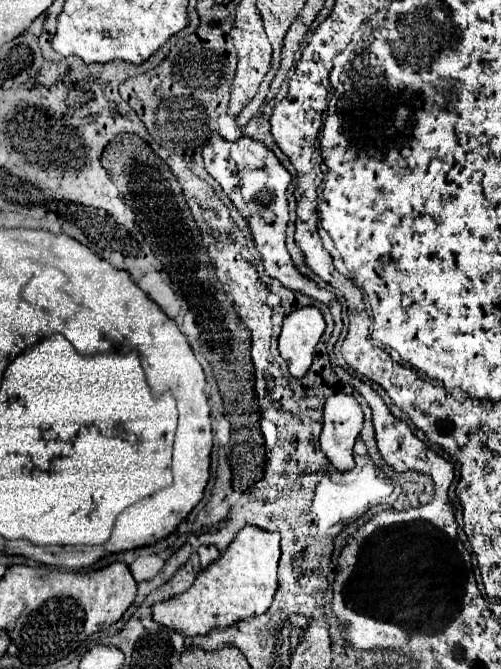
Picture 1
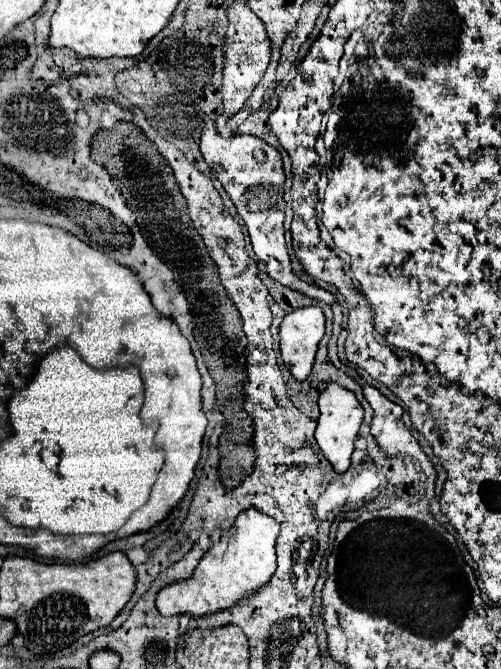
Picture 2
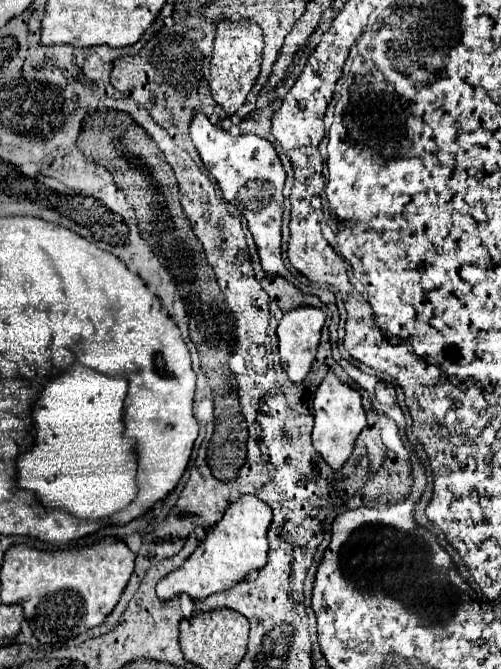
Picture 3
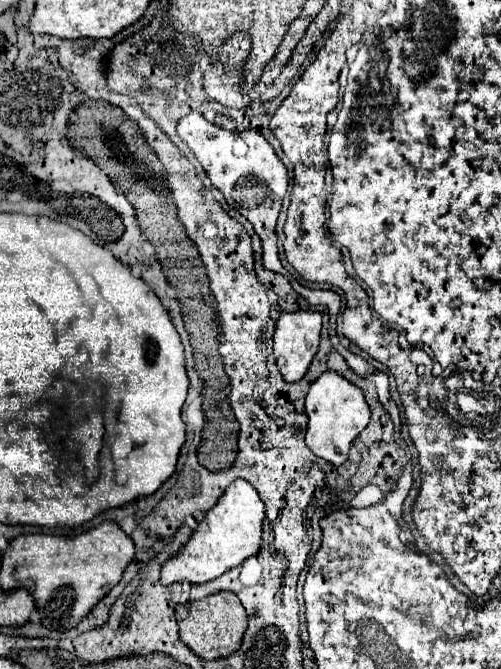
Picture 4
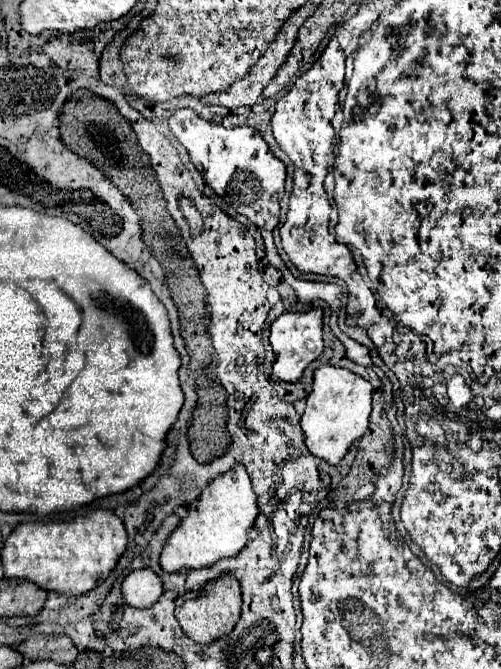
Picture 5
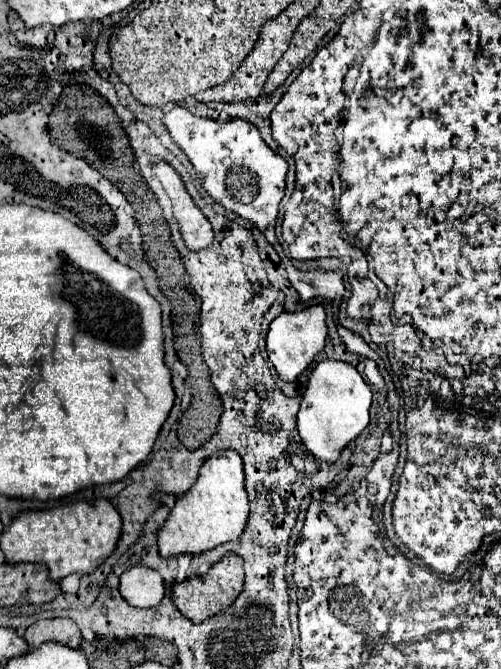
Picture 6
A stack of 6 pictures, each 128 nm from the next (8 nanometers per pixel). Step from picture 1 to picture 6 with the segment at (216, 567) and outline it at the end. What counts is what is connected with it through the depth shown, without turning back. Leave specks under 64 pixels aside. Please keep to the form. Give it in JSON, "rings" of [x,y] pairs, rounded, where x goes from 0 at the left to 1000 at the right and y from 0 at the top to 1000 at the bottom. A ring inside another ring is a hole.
{"rings":[[[439,673],[427,676],[419,685],[407,688],[399,706],[395,706],[395,717],[391,723],[367,735],[367,741],[351,741],[351,753],[339,762],[331,780],[319,786],[315,792],[315,816],[319,816],[319,828],[327,834],[339,831],[355,831],[363,825],[379,825],[379,828],[399,828],[407,822],[431,819],[443,810],[459,810],[471,807],[491,783],[495,774],[495,741],[487,732],[487,703],[483,703],[483,685],[467,676],[467,673]]]}

